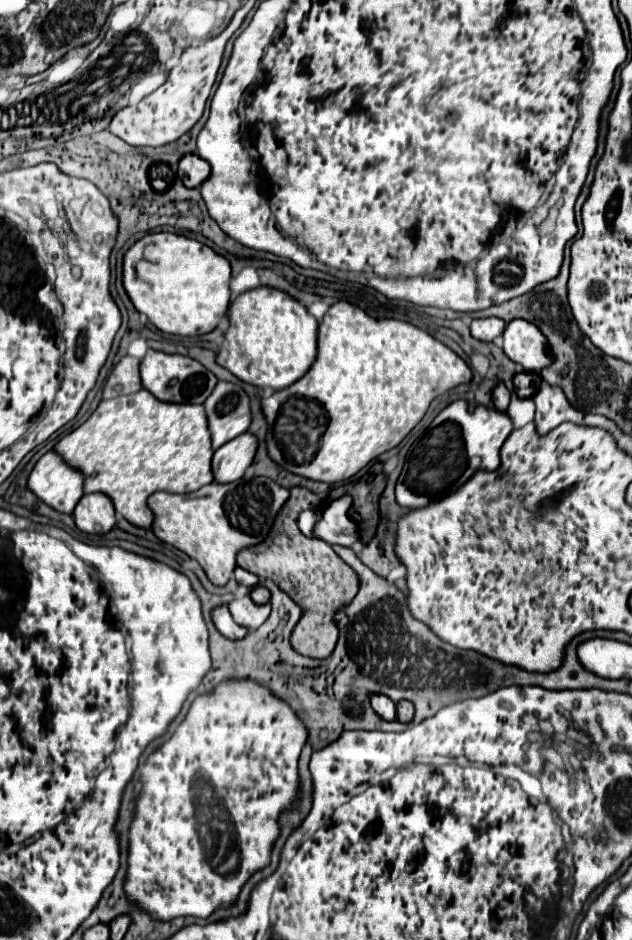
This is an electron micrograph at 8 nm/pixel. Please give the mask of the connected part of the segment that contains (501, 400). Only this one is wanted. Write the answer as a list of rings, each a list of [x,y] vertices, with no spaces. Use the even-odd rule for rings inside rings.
[[[500,384],[500,386],[496,386],[496,388],[494,388],[492,400],[494,400],[494,406],[496,406],[496,410],[498,410],[498,412],[506,412],[506,410],[508,410],[510,396],[512,396],[512,392],[510,392],[504,384]]]

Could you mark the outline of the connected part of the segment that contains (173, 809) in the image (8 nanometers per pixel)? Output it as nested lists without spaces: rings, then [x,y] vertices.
[[[226,680],[214,688],[210,696],[200,696],[192,702],[184,722],[178,726],[174,736],[164,742],[144,764],[140,786],[138,786],[138,798],[136,798],[136,818],[130,826],[128,840],[130,840],[130,854],[128,854],[128,880],[126,880],[126,894],[130,900],[134,900],[138,906],[148,910],[154,918],[160,920],[172,920],[176,916],[198,916],[206,918],[210,916],[218,906],[228,906],[236,900],[240,888],[244,882],[260,868],[264,868],[270,862],[270,848],[274,840],[278,838],[278,814],[284,808],[290,808],[292,800],[298,794],[298,756],[306,742],[306,728],[298,720],[298,716],[290,710],[290,706],[264,686],[254,684],[252,680]]]

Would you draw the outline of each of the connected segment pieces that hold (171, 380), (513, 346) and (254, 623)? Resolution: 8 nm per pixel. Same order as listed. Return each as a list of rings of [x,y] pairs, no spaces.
[[[148,350],[146,356],[140,362],[140,378],[142,386],[150,390],[158,400],[164,402],[180,402],[180,404],[204,404],[204,400],[214,390],[218,378],[204,368],[198,360],[190,356],[178,356],[178,354],[164,354],[156,350]]]
[[[512,320],[506,326],[506,330],[504,330],[504,352],[510,360],[524,366],[526,372],[540,372],[542,368],[546,368],[552,362],[552,358],[548,356],[544,334],[534,324],[530,324],[528,320]]]
[[[248,596],[232,600],[232,602],[228,604],[228,608],[230,608],[232,618],[234,618],[240,626],[244,626],[244,628],[248,628],[248,630],[256,630],[256,628],[262,626],[262,624],[266,622],[266,618],[270,616],[270,604],[264,604],[264,606],[254,604]]]

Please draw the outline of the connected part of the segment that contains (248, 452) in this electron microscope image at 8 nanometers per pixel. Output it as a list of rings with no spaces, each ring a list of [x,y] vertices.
[[[244,432],[234,440],[226,442],[212,456],[212,472],[216,482],[234,482],[244,476],[246,468],[252,464],[258,448],[258,440],[254,434]]]

